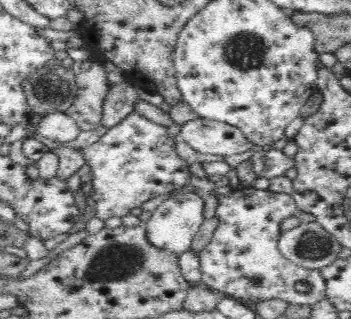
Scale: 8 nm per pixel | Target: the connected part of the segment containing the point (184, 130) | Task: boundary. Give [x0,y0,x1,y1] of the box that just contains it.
[179,117,256,157]

